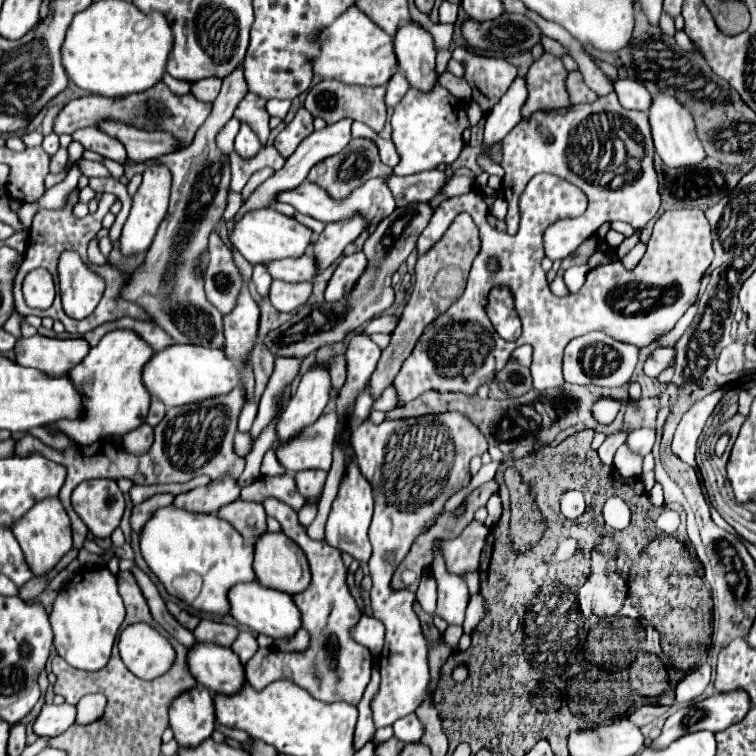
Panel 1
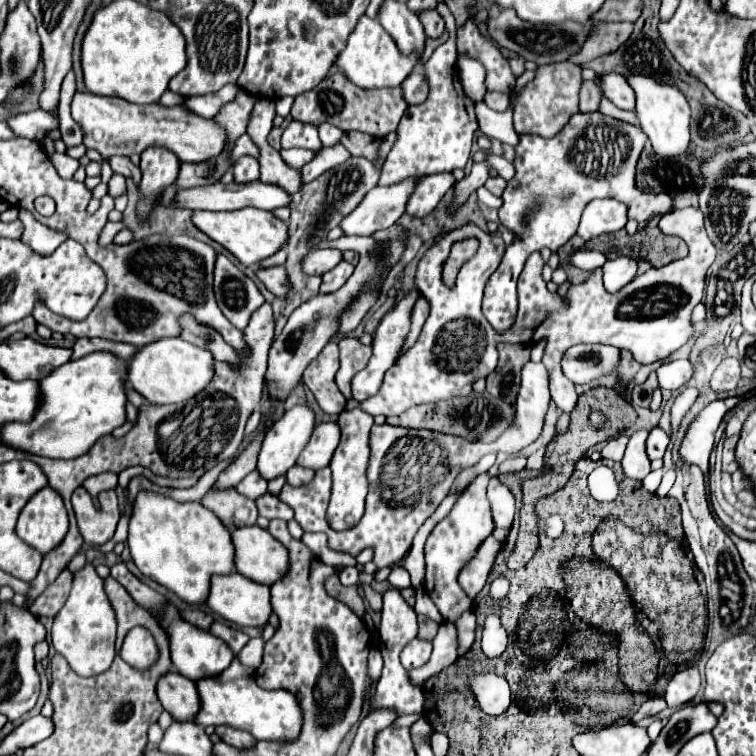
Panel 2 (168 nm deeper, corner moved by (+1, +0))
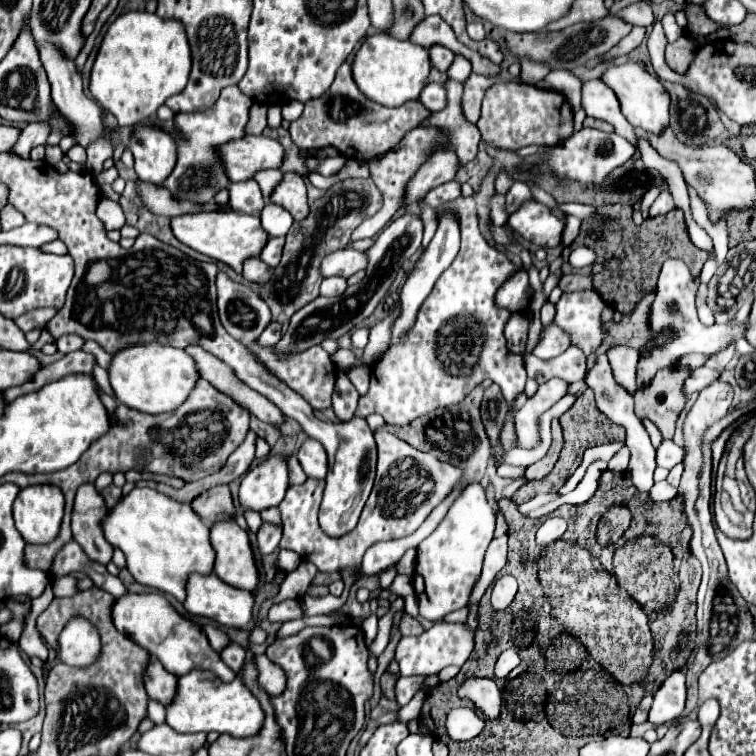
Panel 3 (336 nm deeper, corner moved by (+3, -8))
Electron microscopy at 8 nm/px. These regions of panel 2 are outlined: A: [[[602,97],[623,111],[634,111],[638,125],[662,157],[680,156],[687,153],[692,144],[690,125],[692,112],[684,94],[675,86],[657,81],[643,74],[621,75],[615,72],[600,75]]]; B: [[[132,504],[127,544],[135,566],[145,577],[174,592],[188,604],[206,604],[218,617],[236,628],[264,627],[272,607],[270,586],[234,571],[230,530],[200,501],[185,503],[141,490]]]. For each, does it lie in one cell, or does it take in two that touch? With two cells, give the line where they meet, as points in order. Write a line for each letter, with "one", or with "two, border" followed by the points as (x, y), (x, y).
A: two, border (626, 75), (626, 83), (634, 94), (634, 110)
B: two, border (234, 571), (223, 574), (215, 573), (210, 577), (205, 603)

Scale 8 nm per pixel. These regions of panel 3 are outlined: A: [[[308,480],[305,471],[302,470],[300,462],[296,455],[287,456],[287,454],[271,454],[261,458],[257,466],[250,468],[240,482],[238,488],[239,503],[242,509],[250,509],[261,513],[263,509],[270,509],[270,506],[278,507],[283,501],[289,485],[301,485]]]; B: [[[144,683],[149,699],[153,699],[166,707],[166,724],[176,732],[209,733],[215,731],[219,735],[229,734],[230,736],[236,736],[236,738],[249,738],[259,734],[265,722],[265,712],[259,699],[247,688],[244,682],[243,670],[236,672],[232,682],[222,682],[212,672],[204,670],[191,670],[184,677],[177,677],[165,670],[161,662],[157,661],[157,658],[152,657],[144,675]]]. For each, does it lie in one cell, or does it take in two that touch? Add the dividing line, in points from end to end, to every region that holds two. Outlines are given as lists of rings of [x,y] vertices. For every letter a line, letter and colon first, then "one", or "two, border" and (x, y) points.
A: two, border (289, 456), (287, 458), (287, 468), (288, 482), (290, 484)
B: two, border (178, 677), (176, 693), (172, 701), (165, 706)

